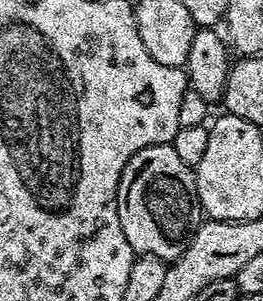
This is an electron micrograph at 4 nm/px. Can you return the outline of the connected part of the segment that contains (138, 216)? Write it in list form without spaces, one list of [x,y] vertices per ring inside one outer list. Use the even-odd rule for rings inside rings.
[[[174,143],[145,146],[145,150],[137,150],[129,158],[119,179],[117,206],[121,230],[125,230],[129,246],[139,256],[152,256],[164,262],[181,258],[201,223],[194,171],[181,162]]]

